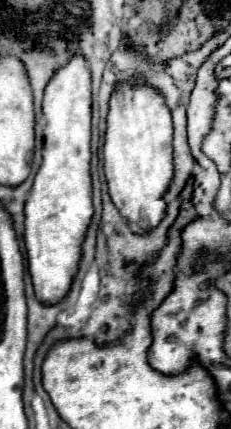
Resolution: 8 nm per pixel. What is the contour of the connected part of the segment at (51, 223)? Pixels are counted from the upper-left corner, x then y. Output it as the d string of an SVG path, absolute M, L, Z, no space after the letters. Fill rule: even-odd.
M72 57L56 69L44 91L44 149L42 165L26 201L24 243L28 253L28 271L34 281L36 297L46 303L58 303L68 295L80 263L80 245L92 219L92 181L90 181L90 73L84 57Z

